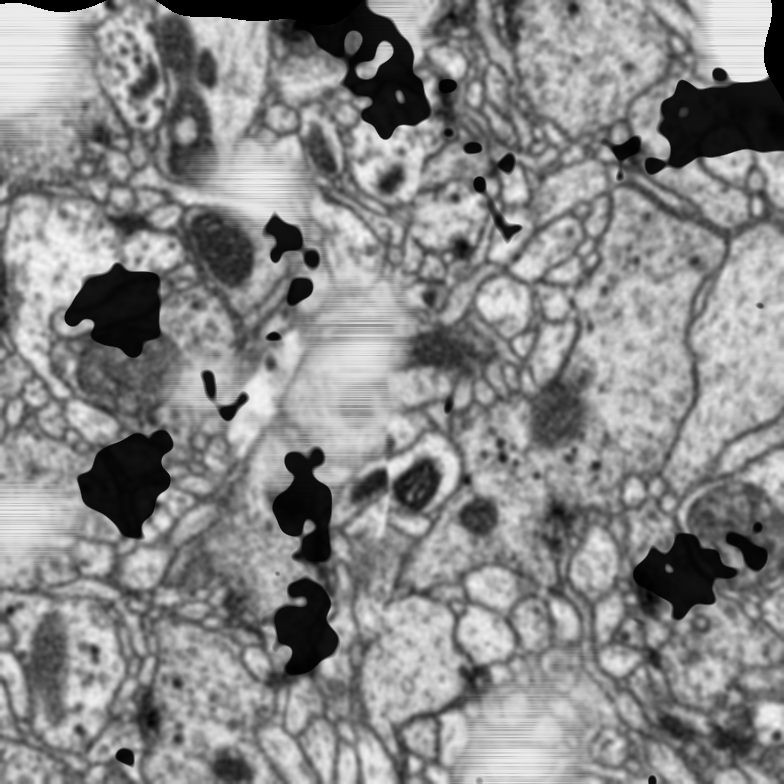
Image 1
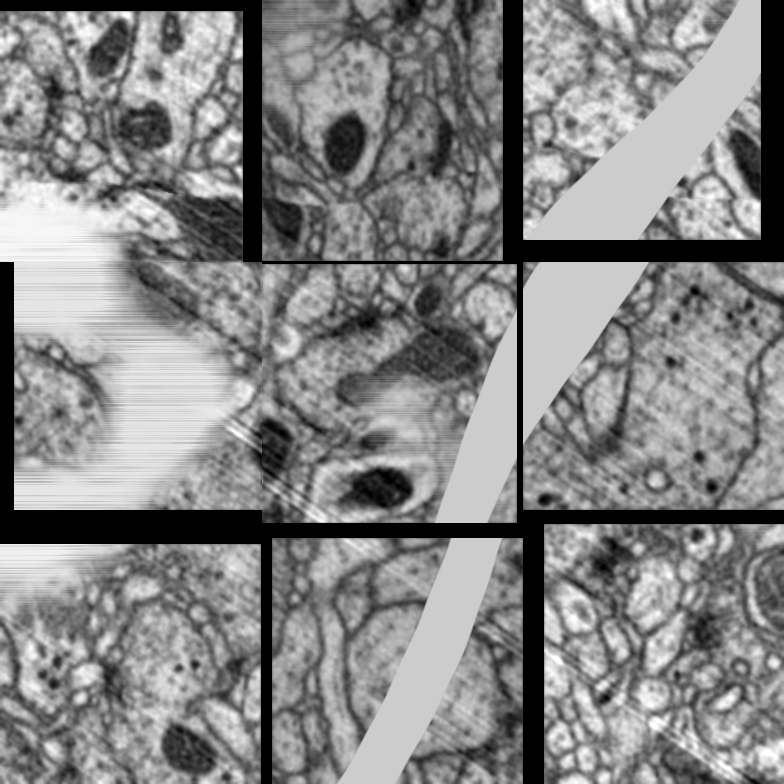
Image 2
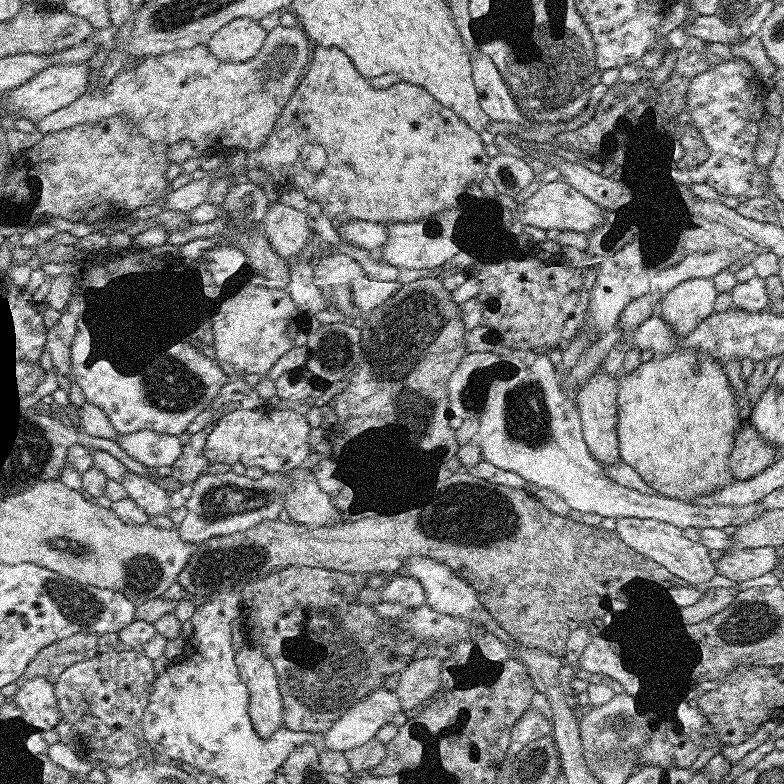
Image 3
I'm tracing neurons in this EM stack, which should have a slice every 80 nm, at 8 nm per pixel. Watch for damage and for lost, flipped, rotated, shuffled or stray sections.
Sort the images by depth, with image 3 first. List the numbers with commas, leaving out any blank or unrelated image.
3, 2, 1

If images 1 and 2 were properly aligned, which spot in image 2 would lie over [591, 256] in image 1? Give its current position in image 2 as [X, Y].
[654, 299]

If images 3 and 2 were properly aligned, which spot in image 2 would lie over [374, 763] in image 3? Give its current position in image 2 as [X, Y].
[18, 340]

